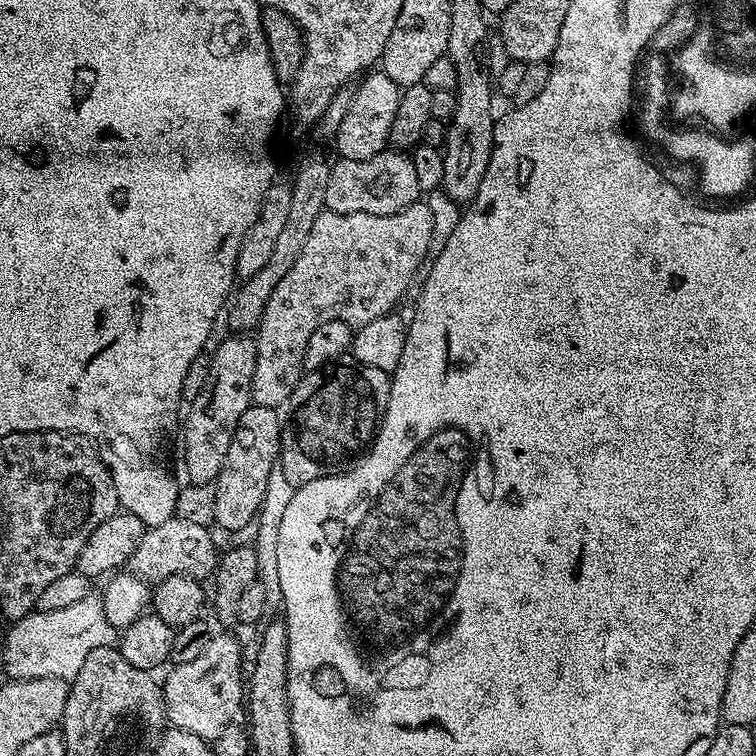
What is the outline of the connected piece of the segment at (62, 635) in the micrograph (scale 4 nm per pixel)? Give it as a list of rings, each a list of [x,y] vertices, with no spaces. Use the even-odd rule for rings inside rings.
[[[93,594],[62,610],[42,610],[11,621],[4,636],[4,672],[8,680],[62,678],[72,681],[82,670],[90,650],[111,648],[117,643],[118,628],[106,618],[99,595]]]

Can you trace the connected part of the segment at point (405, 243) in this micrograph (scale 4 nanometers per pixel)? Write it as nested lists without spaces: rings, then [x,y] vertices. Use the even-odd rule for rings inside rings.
[[[417,202],[406,206],[401,212],[385,216],[366,213],[340,214],[327,210],[318,214],[314,227],[310,229],[310,235],[302,245],[302,254],[298,254],[294,266],[286,270],[282,282],[274,286],[274,294],[270,294],[266,310],[255,329],[256,361],[252,375],[252,404],[277,410],[287,405],[302,375],[306,342],[310,342],[310,334],[314,334],[314,330],[318,330],[322,322],[341,320],[359,326],[374,322],[374,318],[379,316],[389,315],[395,309],[392,307],[407,294],[416,271],[425,267],[433,234],[434,214],[430,214],[427,202]]]

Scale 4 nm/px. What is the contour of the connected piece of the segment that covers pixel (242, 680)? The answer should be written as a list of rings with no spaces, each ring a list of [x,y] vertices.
[[[217,634],[201,656],[175,665],[173,672],[162,680],[167,723],[209,742],[234,723],[246,700],[246,672],[240,669],[240,644],[234,637],[224,635]]]

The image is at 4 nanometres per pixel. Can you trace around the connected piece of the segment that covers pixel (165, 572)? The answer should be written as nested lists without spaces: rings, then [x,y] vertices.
[[[178,519],[162,522],[162,526],[154,526],[142,534],[142,542],[138,542],[138,550],[128,559],[127,567],[140,580],[155,586],[171,576],[189,576],[204,582],[216,571],[218,551],[212,541],[213,533],[202,526],[194,526],[194,522],[182,522]]]

